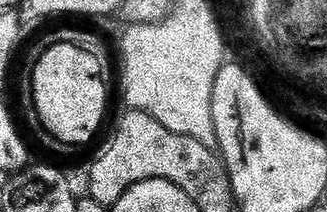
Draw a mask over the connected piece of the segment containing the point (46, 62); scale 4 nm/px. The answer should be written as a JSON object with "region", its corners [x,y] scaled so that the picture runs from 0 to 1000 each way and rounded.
{"region":[[[174,198],[153,236],[131,241],[125,278],[101,311],[101,500],[113,514],[113,557],[138,590],[141,623],[156,646],[177,651],[199,689],[260,689],[297,627],[312,627],[309,571],[321,557],[321,368],[309,354],[309,292],[297,269],[287,241],[260,236],[251,217]]]}

